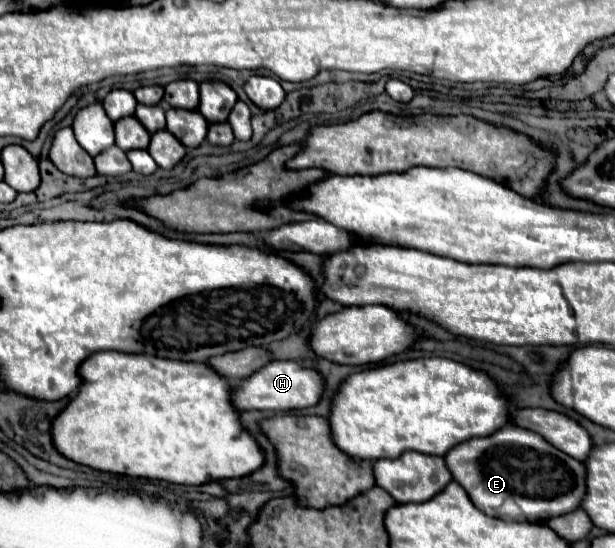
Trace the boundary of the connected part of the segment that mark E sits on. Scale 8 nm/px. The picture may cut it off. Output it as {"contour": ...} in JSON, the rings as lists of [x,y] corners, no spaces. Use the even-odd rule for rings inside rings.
{"contour":[[[508,424],[492,436],[466,440],[466,444],[454,446],[444,456],[452,478],[462,484],[474,506],[484,514],[496,518],[504,514],[520,522],[542,522],[580,506],[586,492],[584,464],[534,434],[536,432]],[[510,512],[516,514],[510,516]]]}

